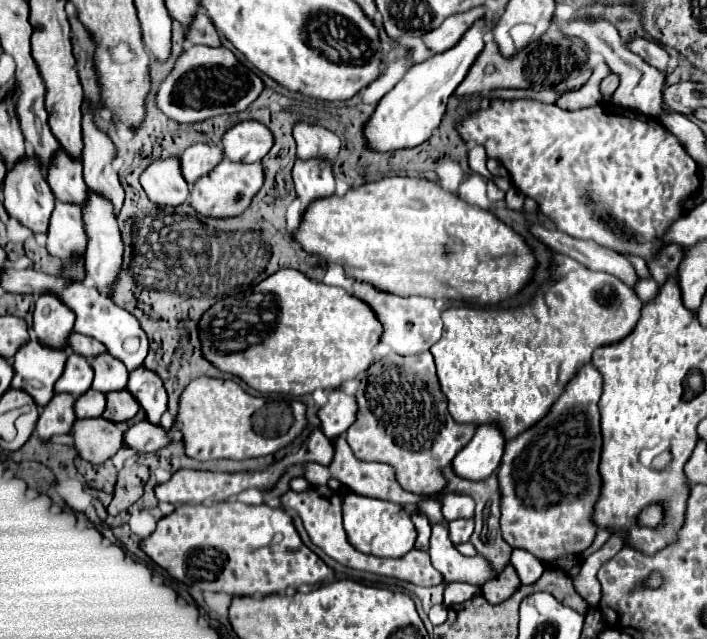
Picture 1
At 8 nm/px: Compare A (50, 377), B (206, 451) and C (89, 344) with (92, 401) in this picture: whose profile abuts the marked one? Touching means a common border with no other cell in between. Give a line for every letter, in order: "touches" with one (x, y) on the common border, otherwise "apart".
A: apart
B: apart
C: apart

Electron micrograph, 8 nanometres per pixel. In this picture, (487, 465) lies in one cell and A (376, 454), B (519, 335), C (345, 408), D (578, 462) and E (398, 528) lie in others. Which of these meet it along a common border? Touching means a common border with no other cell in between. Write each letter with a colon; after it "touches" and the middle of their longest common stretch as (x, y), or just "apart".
A: touches (463, 447)
B: touches (496, 427)
C: apart
D: touches (501, 457)
E: apart

